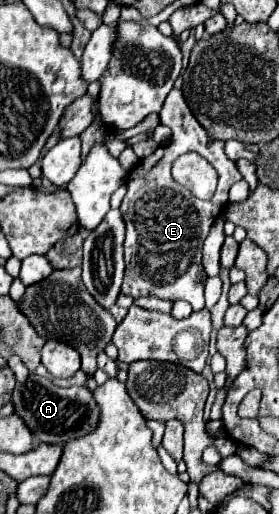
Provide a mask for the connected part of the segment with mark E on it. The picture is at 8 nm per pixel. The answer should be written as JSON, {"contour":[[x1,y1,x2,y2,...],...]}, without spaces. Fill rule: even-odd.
{"contour":[[172,89,172,93,168,93,160,111,160,123,172,129,172,137,166,145,160,145,152,155,142,159,130,171,126,181,128,193,120,205,122,217,126,221,126,275,122,293,132,295,134,299,140,295,152,295,170,301,184,299,194,307,194,311,200,311,204,307,206,283,206,273,202,267,202,243,212,223,220,217,228,203,230,185,240,181,242,175,238,173,236,163,230,161,224,153,224,141,210,141,208,131,196,121,180,89],[188,151,196,151,206,161,210,161,214,169,218,169,218,189,208,201,196,199,170,175,172,161]]}

